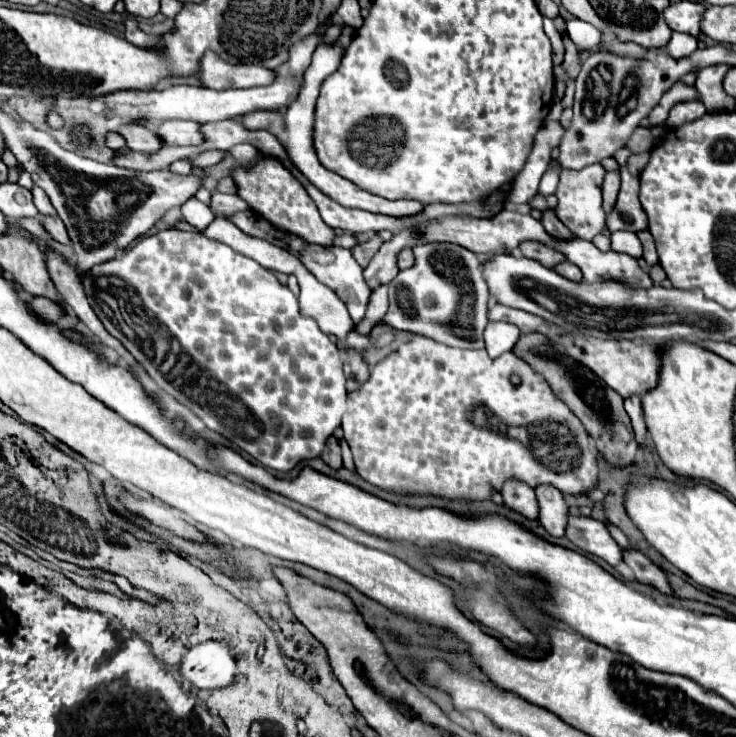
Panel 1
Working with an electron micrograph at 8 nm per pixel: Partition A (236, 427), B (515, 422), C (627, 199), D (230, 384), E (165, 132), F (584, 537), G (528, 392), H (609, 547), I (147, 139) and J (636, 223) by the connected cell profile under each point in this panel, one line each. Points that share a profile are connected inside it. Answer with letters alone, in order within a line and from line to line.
A D
B G
C J
E
F H
I

